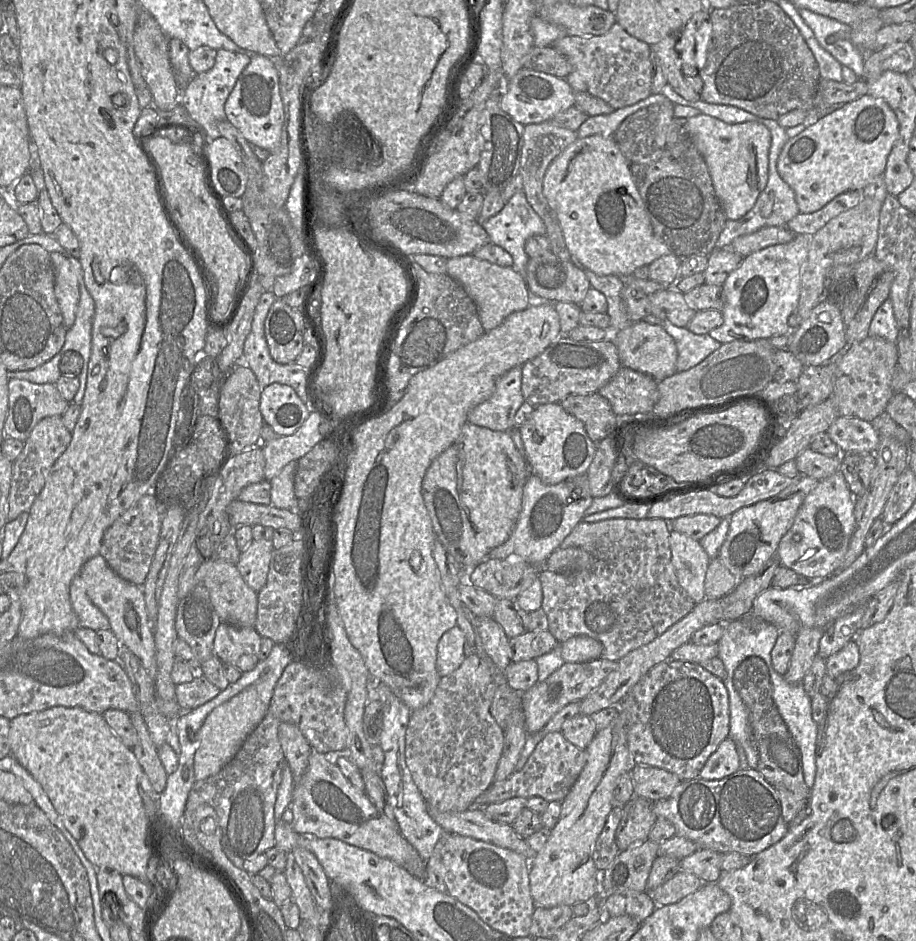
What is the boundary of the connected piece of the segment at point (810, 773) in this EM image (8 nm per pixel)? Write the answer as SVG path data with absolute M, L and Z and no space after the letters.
M770 669L770 674L781 697L781 701L775 701L776 707L801 751L804 780L812 789L816 777L819 726L812 717L811 697L805 692L802 682L789 683L774 669Z

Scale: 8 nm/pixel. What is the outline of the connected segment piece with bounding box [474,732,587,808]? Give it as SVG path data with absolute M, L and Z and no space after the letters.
M550 732L537 744L521 770L514 772L502 781L492 783L474 801L474 807L485 808L489 804L499 803L514 797L529 799L538 796L548 802L562 802L584 768L586 759L585 750L577 748L561 732Z

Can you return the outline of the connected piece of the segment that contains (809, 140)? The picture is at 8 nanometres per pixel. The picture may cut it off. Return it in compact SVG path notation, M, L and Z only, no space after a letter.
M866 94L842 105L789 139L780 153L777 169L782 179L793 189L800 212L816 212L836 196L848 191L862 191L874 179L882 176L898 134L899 122L888 104L883 99Z

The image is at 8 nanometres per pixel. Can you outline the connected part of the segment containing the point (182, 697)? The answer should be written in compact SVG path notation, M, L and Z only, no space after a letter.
M200 672L196 673L192 681L175 686L176 701L182 710L193 710L220 692L221 690Z

